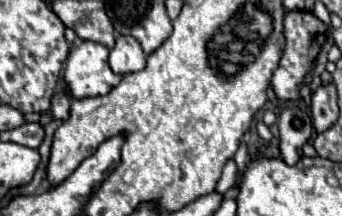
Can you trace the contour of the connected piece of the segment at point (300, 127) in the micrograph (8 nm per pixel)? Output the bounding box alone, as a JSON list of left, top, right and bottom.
[279,108,313,164]

